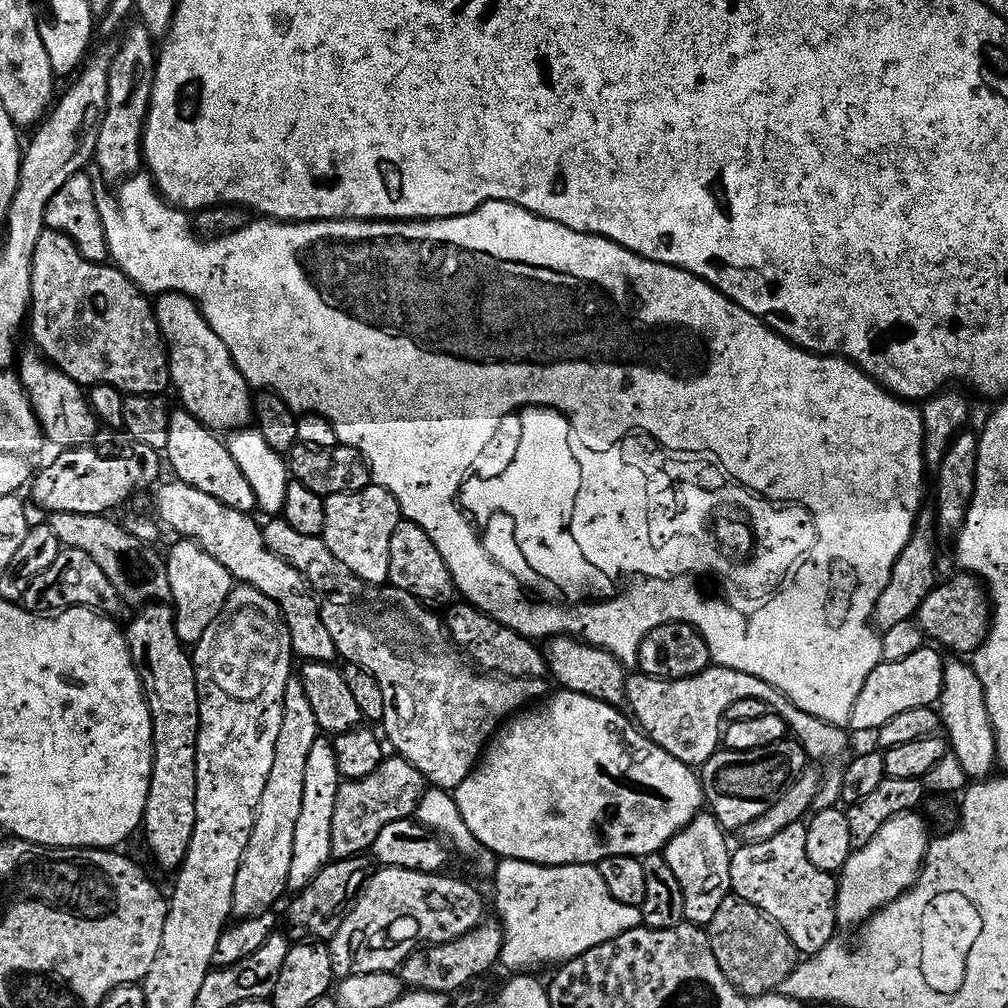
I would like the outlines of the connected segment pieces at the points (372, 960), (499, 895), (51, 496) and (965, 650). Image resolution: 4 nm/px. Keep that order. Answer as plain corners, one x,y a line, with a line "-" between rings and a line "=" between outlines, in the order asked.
385,867
373,871
360,899
330,941
336,976
396,972
419,944
448,944
477,928
485,919
479,890
448,875
=
501,859
495,867
494,878
494,898
504,930
500,964
510,972
530,972
546,964
568,963
586,950
643,925
643,909
624,906
610,897
597,865
546,867
=
81,446
61,451
57,460
52,460
41,472
37,471
30,481
32,488
32,500
45,514
57,512
58,514
90,514
102,516
112,514
119,504
124,504
139,488
144,488
156,472
148,460
135,456
132,452
99,452
93,446
=
968,574
959,575
949,584
941,583
933,587
932,593
924,599
922,606
917,610
914,620
933,645
941,649
949,648
957,657
968,658
983,646
988,636
990,600
977,579

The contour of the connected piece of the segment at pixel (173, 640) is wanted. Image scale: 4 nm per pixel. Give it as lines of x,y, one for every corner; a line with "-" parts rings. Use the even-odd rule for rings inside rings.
157,602
141,607
135,613
132,625
126,628
128,649
132,655
132,664
140,676
144,688
144,699
152,715
152,781
150,794
144,811
142,836
148,839
148,848
160,868
169,874
175,873
184,864
190,850
190,838
194,838
196,825
196,739
200,733
200,695
196,671
191,655
185,645
180,643
176,633
174,612
167,603

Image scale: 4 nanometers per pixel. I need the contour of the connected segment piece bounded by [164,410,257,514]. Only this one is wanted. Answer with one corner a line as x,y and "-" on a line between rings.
183,410
173,411
168,418
168,437
164,447
168,464
177,481
189,484
194,490
208,494
227,508
238,512
252,514
257,511
254,490
246,482
246,474
230,456
225,441
213,429
206,427
197,416
191,416

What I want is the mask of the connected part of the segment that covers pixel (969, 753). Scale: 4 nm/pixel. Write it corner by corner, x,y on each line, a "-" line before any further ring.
952,658
945,663
938,711
950,752
958,758
969,781
983,782
989,779
998,768
996,735
984,705
984,693
980,691
980,684
976,680
976,669
971,663
960,658

